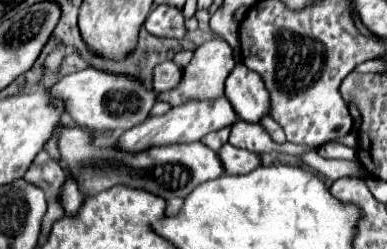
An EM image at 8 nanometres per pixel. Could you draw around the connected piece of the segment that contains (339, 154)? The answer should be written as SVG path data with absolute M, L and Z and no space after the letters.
M328 142L324 148L318 150L318 154L328 159L356 160L354 148L348 148L344 144L334 144L334 142Z

